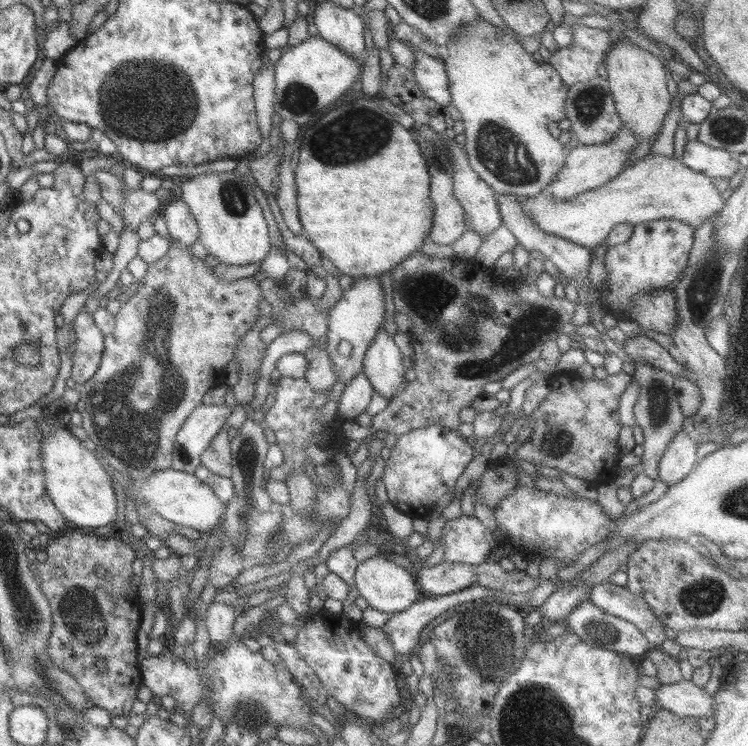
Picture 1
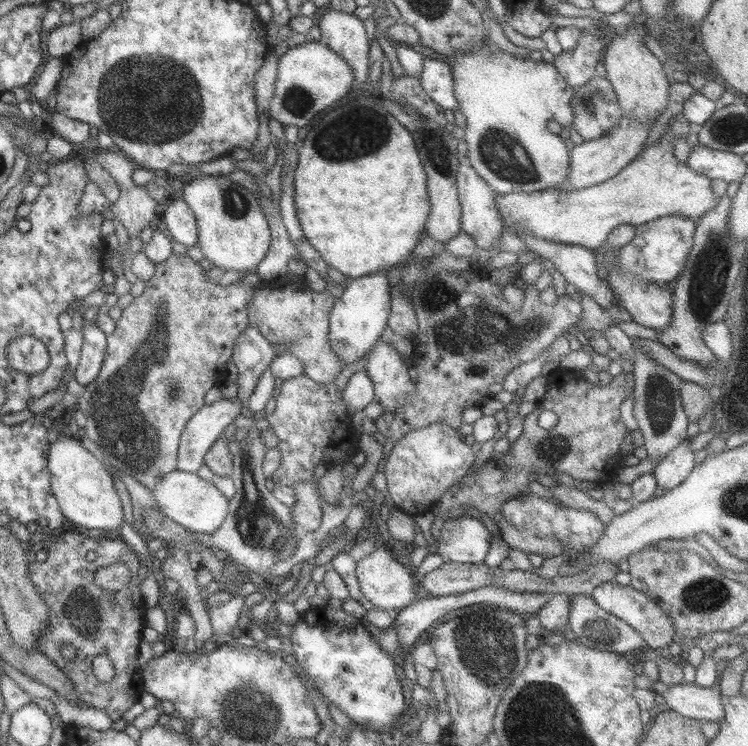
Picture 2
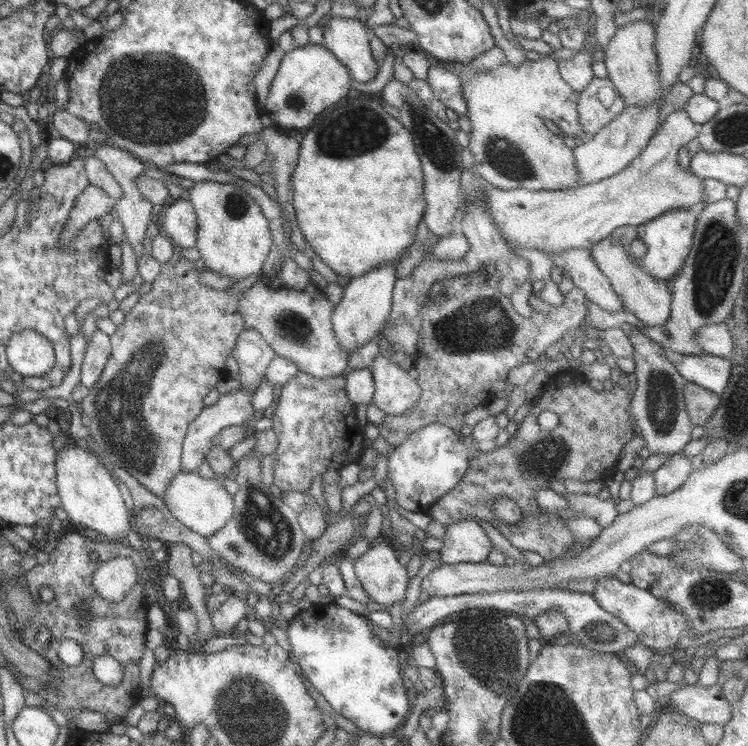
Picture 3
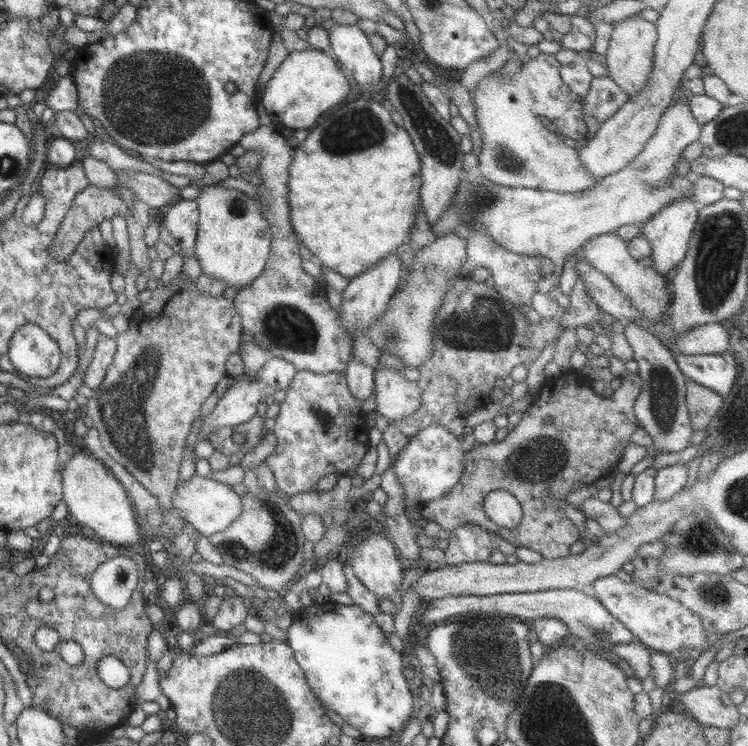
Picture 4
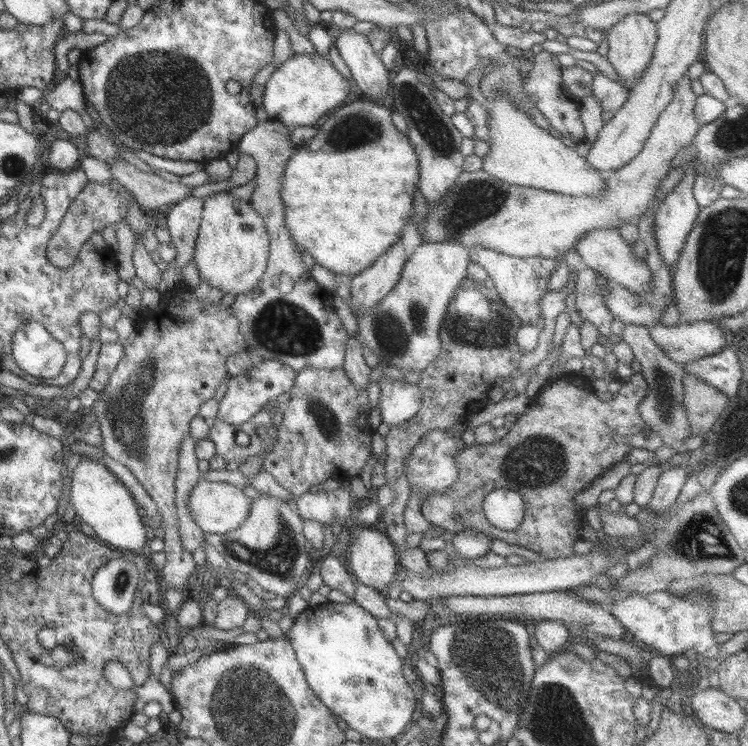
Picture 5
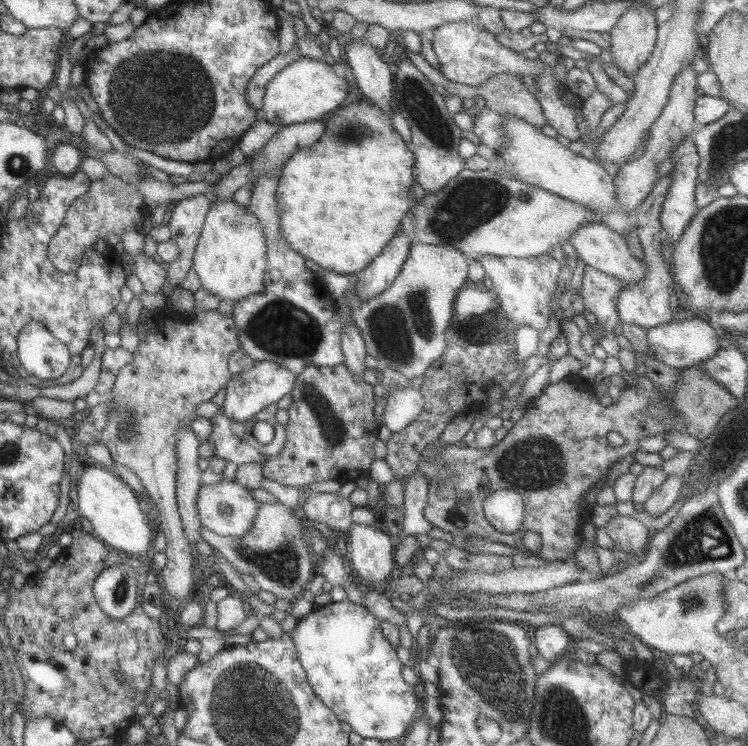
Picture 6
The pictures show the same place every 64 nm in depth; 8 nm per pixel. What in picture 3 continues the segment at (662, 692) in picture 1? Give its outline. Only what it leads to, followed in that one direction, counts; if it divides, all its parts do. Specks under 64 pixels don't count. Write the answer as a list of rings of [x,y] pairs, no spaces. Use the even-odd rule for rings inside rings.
[[[717,683],[711,686],[684,685],[668,694],[668,705],[679,714],[700,724],[725,725],[731,717],[729,702],[725,700]]]

